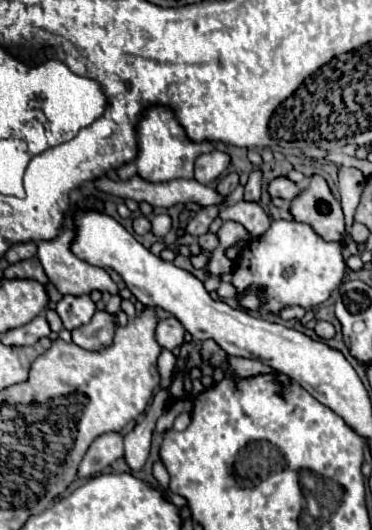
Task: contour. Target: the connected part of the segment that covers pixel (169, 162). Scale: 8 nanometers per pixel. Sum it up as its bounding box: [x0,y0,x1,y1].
[117,106,215,182]

